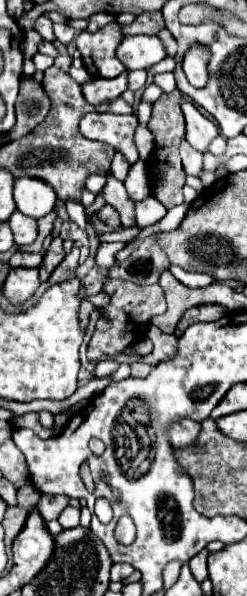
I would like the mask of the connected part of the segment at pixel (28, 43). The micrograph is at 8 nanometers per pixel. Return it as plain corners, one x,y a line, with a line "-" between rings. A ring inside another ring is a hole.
27,31
27,33
25,33
25,39
23,39
23,45
21,45
23,55
25,55
27,59
31,59
31,57
37,53
37,47
39,47
41,41
43,41
43,37
41,37
39,33

